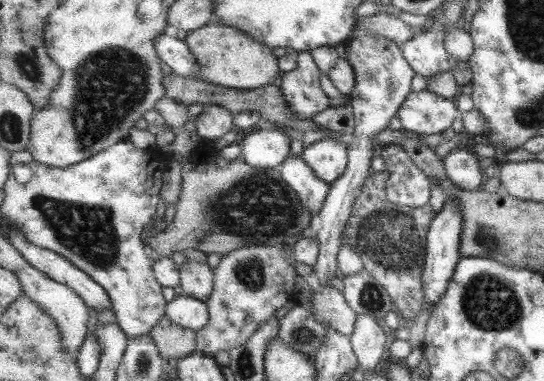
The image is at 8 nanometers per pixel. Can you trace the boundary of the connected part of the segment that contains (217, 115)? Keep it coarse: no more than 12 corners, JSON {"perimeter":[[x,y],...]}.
{"perimeter":[[205,105],[198,134],[219,139],[233,131],[234,114],[220,105]]}

